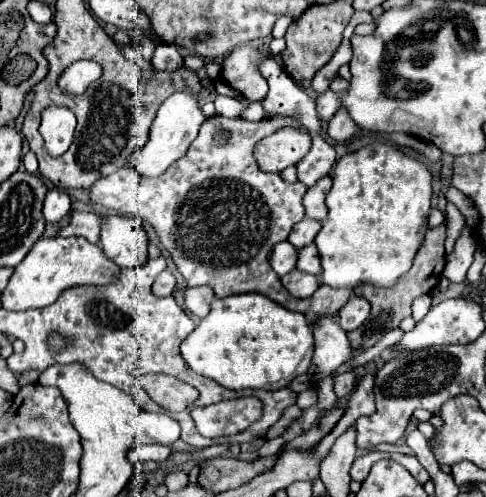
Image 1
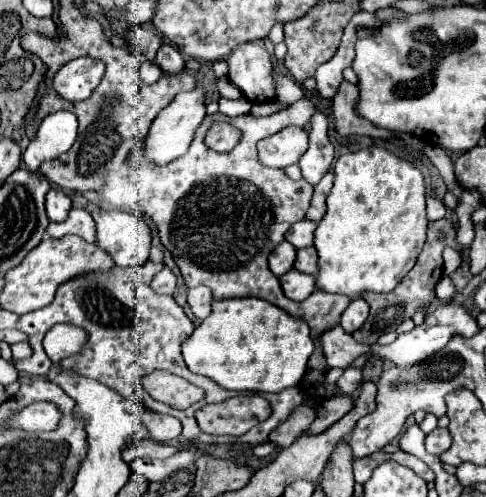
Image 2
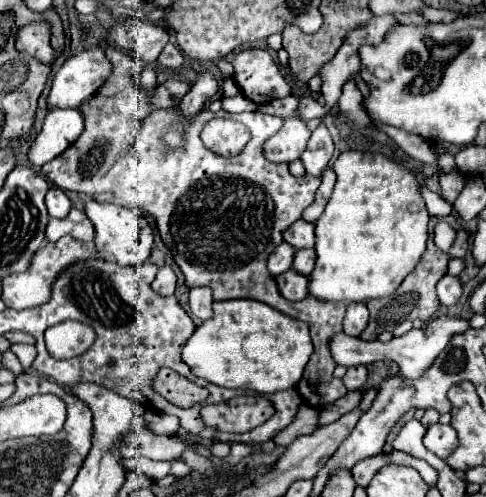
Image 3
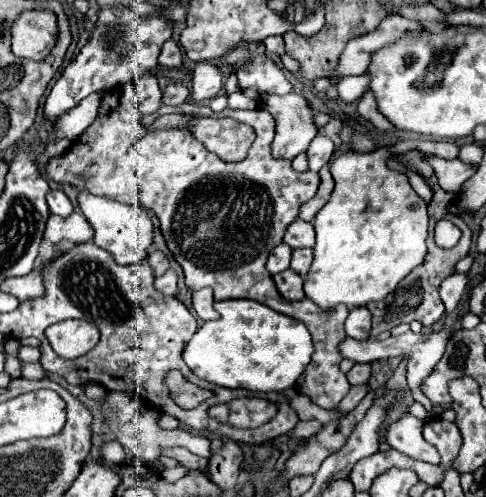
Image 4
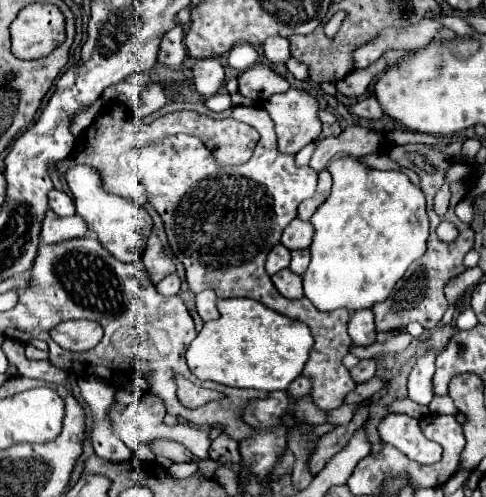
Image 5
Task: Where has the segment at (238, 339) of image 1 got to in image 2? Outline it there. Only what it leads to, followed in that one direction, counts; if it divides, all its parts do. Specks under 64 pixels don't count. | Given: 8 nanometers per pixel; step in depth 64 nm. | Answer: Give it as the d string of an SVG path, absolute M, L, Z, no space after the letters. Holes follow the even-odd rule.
M262 298L212 302L212 314L182 344L184 362L194 374L206 376L226 390L252 392L280 392L296 386L312 352L314 342L308 324Z

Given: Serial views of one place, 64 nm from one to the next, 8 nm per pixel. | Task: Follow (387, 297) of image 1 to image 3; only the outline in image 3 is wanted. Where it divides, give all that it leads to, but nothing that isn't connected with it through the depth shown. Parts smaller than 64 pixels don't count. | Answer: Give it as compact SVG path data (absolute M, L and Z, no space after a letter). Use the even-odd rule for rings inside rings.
M444 216L444 218L430 218L430 224L428 224L428 248L426 252L422 254L418 266L406 276L406 280L400 284L400 288L394 292L394 296L390 298L376 298L376 300L368 300L366 306L370 310L370 320L368 320L368 326L364 328L364 332L360 334L360 340L376 340L382 332L386 330L394 330L398 324L402 324L404 320L424 320L428 322L438 310L440 310L440 304L438 304L438 296L436 296L436 282L446 274L446 264L448 264L448 258L450 256L456 256L456 258L464 258L466 250L468 250L468 232L460 226L460 222L454 218L454 216ZM438 222L448 222L452 224L452 228L456 230L456 240L450 248L450 252L442 252L436 244L434 244L434 226Z

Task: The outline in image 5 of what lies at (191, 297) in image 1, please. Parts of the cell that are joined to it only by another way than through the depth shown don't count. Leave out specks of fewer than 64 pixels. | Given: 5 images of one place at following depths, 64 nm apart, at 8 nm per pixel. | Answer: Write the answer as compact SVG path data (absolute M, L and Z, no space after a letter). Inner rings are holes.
M204 290L196 294L196 310L204 322L218 318L220 314L216 310L216 294L212 290Z

